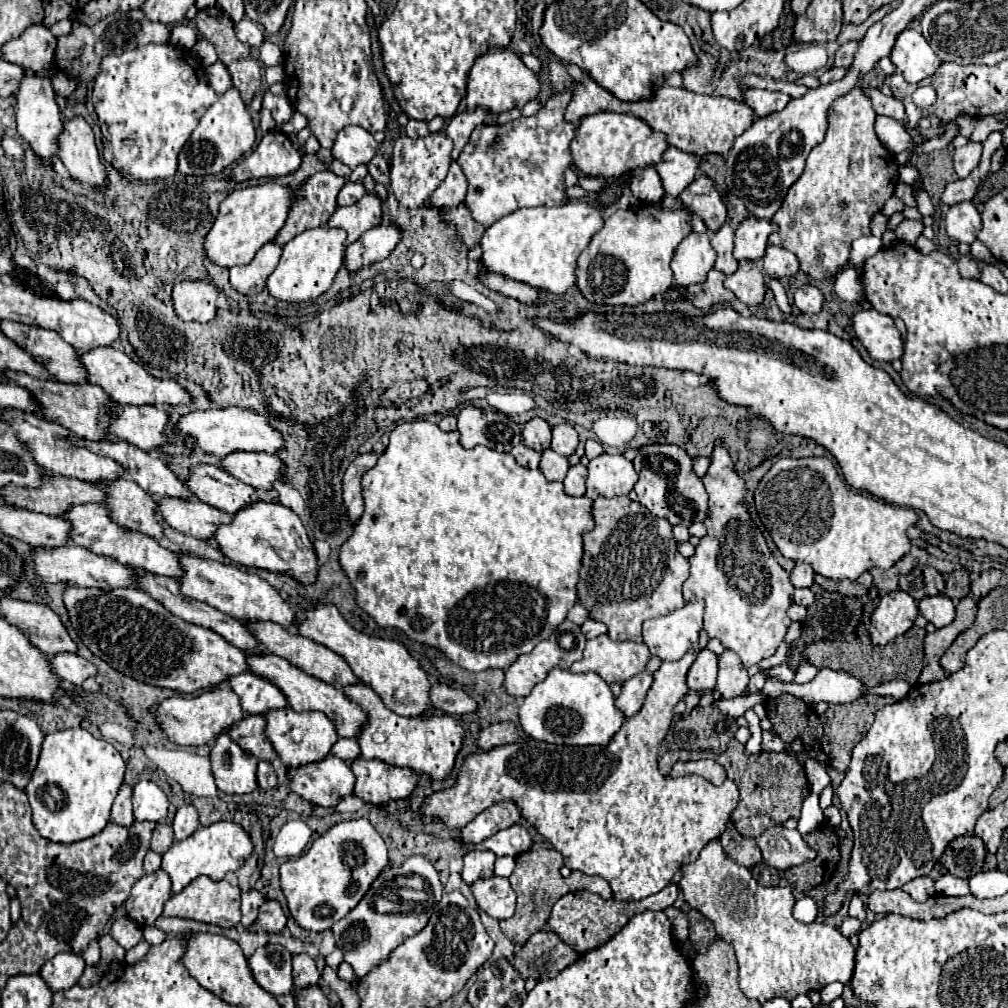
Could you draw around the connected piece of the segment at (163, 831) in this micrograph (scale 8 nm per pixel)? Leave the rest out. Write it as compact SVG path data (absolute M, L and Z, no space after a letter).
M156 824L154 834L152 834L152 844L150 848L158 854L164 854L170 846L174 844L174 834L172 834L172 826L168 824Z

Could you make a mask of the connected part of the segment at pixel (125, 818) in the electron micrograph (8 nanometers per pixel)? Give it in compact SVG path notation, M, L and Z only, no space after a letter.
M122 784L114 806L112 806L112 822L120 826L132 826L134 816L132 816L132 786Z

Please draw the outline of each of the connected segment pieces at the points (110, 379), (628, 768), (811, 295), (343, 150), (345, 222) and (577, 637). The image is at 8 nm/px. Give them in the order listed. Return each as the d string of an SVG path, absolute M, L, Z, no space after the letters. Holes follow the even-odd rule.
M98 346L96 350L88 350L80 354L80 364L84 366L88 374L88 382L100 386L112 400L122 402L122 404L134 404L134 406L144 406L144 404L188 404L190 394L174 380L158 380L150 374L140 364L134 364L122 350L116 346Z
M690 652L676 662L662 662L652 674L654 682L642 710L624 722L608 746L556 746L526 738L470 754L464 758L454 786L426 796L418 812L422 816L440 818L448 828L462 828L492 804L512 800L520 806L520 816L564 856L564 866L602 876L610 884L616 900L642 900L660 892L670 884L682 864L694 862L710 840L720 838L724 830L728 830L726 826L732 822L732 812L738 802L738 788L732 780L714 786L696 774L672 778L658 772L658 744L662 744L668 734L674 706L688 694L686 672L696 654L698 652Z
M810 284L798 288L794 294L794 306L802 314L818 314L822 310L822 302L824 302L822 292Z
M346 126L344 130L340 130L332 148L334 158L350 166L352 170L358 164L368 164L376 156L376 152L378 152L378 142L368 130L360 126Z
M368 192L362 200L358 200L352 206L346 208L336 208L336 212L330 216L328 226L330 228L342 228L346 230L346 246L356 242L366 230L374 228L380 224L382 218L382 202L376 194Z
M564 620L564 622L550 634L548 640L542 640L530 654L524 654L524 656L520 656L520 658L516 658L516 660L512 662L512 666L506 670L506 678L504 678L504 688L506 688L506 692L512 694L512 696L522 696L522 698L528 696L530 690L532 690L532 686L536 686L536 682L542 682L542 680L546 678L546 672L548 672L548 670L552 670L552 668L564 668L564 670L568 670L572 662L580 660L580 658L582 658L584 644L586 644L586 638L584 638L580 626ZM564 634L570 634L570 636L572 636L572 646L570 646L570 648L564 648L564 646L560 644L560 638L562 638Z

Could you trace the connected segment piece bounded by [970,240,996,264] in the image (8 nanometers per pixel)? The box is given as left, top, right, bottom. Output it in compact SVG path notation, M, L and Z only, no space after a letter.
M976 240L976 242L972 242L972 256L978 260L978 262L982 262L982 264L994 264L996 260L994 260L994 256L990 254L990 250L980 242L980 240Z

